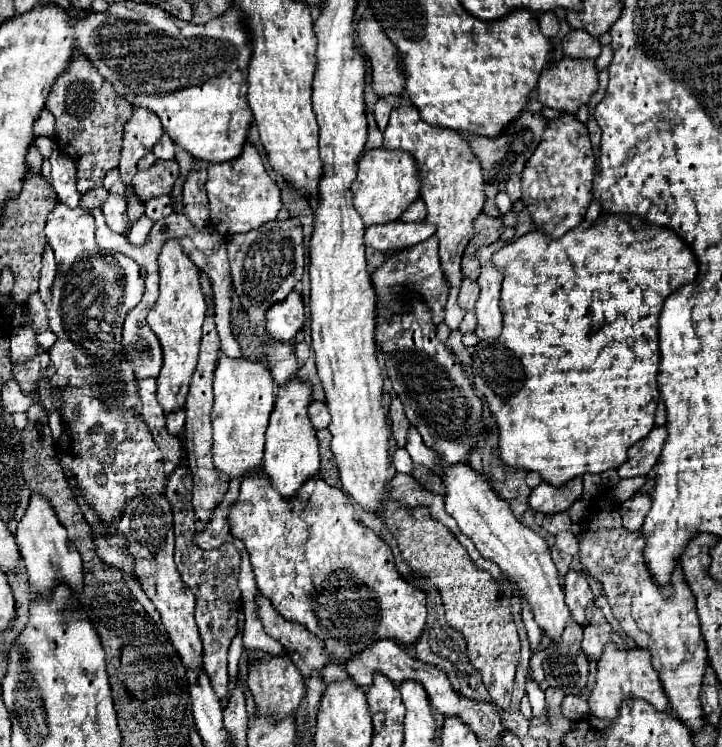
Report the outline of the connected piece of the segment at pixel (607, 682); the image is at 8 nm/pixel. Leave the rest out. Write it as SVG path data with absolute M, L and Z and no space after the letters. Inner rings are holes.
M608 643L600 661L598 661L598 675L596 675L596 685L590 693L590 715L604 719L604 721L614 721L618 717L620 705L624 699L644 699L650 705L654 705L658 711L668 709L668 697L662 693L662 683L658 679L656 669L650 663L650 653L646 649L618 649L614 643Z

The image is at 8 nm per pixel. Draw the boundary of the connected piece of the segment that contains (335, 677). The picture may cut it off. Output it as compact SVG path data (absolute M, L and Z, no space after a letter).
M338 663L324 665L320 673L322 673L324 685L332 685L332 683L340 683L340 681L344 681L344 679L352 679L352 677L342 669L342 665L338 665Z

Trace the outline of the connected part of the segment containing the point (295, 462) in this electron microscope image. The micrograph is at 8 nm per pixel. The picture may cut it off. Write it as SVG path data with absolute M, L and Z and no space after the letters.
M296 377L288 381L288 385L278 389L276 405L270 415L270 425L266 431L266 449L264 449L264 465L262 471L268 475L272 487L286 499L298 495L298 489L312 477L320 473L320 453L316 441L316 429L312 427L306 407L310 399L310 383L300 383Z

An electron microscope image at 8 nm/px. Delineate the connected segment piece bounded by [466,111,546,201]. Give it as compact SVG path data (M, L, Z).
M522 111L520 117L510 121L510 125L504 129L504 133L500 133L500 137L476 137L476 135L466 137L466 141L472 147L472 153L482 163L484 179L492 183L498 191L506 191L506 195L510 195L512 201L520 199L520 173L524 169L524 163L530 159L532 151L540 143L544 127L546 127L546 119L542 115Z

